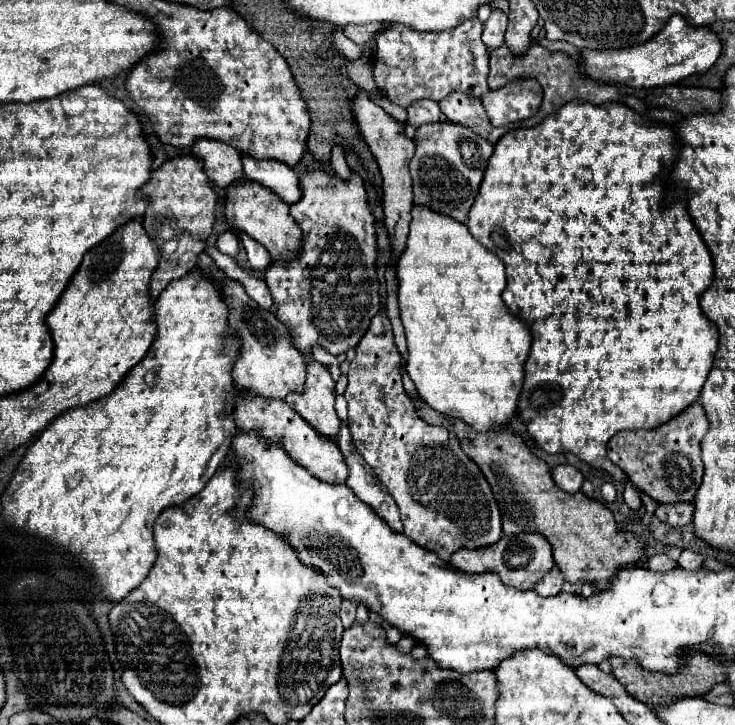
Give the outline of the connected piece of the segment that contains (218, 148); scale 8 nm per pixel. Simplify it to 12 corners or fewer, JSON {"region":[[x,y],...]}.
{"region":[[198,140],[192,154],[208,178],[228,188],[244,182],[240,152],[218,140]]}

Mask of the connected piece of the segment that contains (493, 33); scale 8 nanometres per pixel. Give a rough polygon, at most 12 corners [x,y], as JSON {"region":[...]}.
{"region":[[492,10],[482,42],[488,50],[504,44],[508,16]]}

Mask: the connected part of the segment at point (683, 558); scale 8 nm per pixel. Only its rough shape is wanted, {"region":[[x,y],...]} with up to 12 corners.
{"region":[[684,550],[677,563],[681,568],[698,571],[704,557]]}

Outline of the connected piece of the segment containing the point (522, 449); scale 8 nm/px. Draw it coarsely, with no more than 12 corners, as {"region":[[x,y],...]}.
{"region":[[434,412],[480,466],[504,534],[550,542],[566,582],[606,590],[646,558],[614,514],[560,490],[510,428]]}

